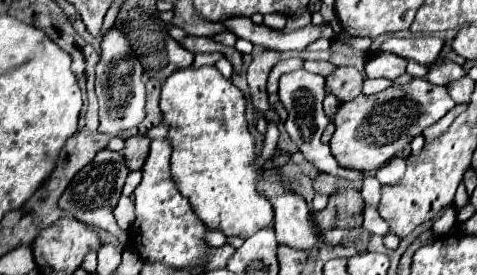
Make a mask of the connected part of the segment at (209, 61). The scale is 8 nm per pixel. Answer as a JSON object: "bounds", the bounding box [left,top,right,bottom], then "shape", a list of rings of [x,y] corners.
{"bounds":[192,52,222,68],"shape":[[[214,52],[214,54],[196,54],[192,66],[194,66],[194,68],[200,68],[200,66],[212,66],[212,64],[216,64],[220,58],[222,58],[220,52]]]}

